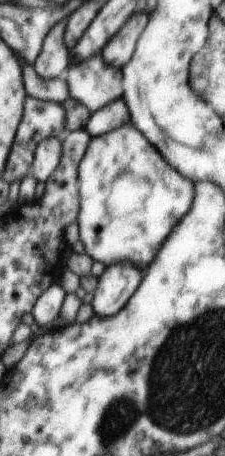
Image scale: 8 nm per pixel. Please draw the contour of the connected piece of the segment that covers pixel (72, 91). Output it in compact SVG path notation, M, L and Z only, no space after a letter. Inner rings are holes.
M90 56L80 64L68 64L64 82L69 98L79 102L90 114L122 98L120 72L106 68L100 56Z

